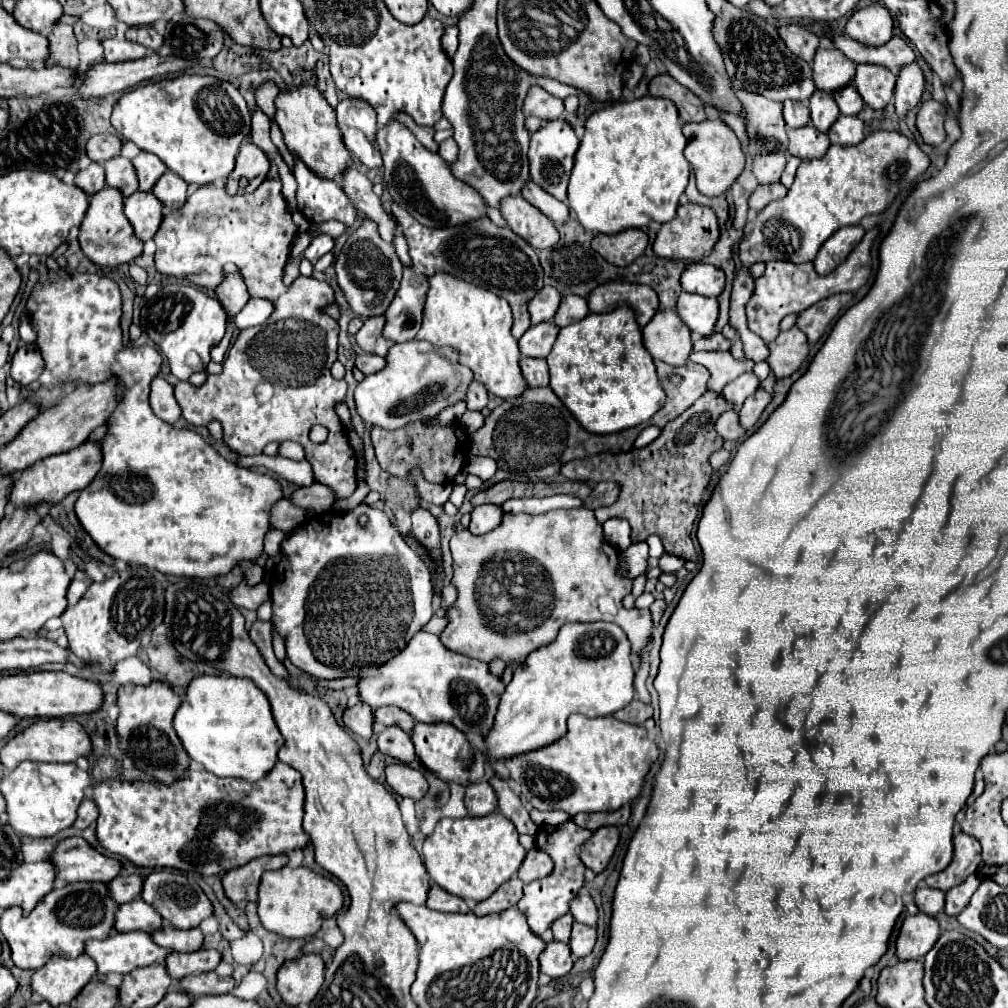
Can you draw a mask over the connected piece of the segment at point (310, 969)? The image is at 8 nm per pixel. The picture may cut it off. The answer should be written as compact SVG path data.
M304 953L298 959L286 961L278 971L276 989L286 1005L310 1003L324 983L324 961L320 955Z

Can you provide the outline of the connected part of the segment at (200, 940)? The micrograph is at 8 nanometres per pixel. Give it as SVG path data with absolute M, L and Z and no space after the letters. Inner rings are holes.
M164 923L156 933L152 933L152 939L168 949L180 951L180 953L192 953L202 949L204 945L204 935L202 931L196 929L176 929L170 923Z

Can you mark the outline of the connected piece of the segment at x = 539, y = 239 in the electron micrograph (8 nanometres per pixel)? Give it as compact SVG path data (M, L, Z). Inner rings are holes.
M520 195L504 197L498 209L508 221L510 229L528 241L534 249L548 249L558 241L558 229L554 221L524 201Z

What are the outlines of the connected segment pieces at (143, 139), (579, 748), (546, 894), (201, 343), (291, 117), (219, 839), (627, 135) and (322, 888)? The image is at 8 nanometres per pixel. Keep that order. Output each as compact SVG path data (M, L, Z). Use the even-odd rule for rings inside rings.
M178 75L124 93L112 113L112 127L140 149L158 155L186 183L206 185L232 173L238 147L250 133L250 117L244 97L232 83L208 75Z
M572 715L570 721L568 721L568 733L564 737L560 737L558 741L554 741L554 743L550 743L546 747L540 747L540 749L534 749L534 751L516 755L516 757L508 757L508 759L504 759L504 765L508 767L510 777L516 777L518 783L524 783L524 771L526 771L528 765L540 765L540 767L544 767L544 769L548 769L552 773L560 773L562 777L572 781L574 783L574 793L572 795L562 797L562 799L558 799L554 803L548 803L547 800L541 797L536 797L538 802L533 802L533 797L531 804L540 811L562 809L570 817L576 817L578 813L616 811L622 805L632 803L636 797L640 797L642 787L644 787L644 777L646 777L646 773L650 771L650 765L656 759L658 759L658 747L654 745L654 741L650 741L646 737L646 729L642 725L628 725L628 723L616 721L614 717L586 719L584 715Z
M574 821L560 823L558 827L540 827L536 833L536 847L546 851L554 859L554 869L548 877L536 879L524 887L524 897L518 901L518 909L526 915L530 929L536 935L542 935L558 917L568 913L570 901L584 887L584 863L578 857L580 845L584 845L592 837L590 829L578 827Z
M164 285L140 311L140 327L168 357L172 375L180 381L188 381L192 373L206 371L210 363L210 351L226 333L226 311L214 297L188 285ZM196 353L200 361L190 365L190 355Z
M302 85L296 91L286 91L276 97L276 115L278 127L282 129L284 143L288 151L308 165L322 179L340 179L350 167L350 153L342 141L342 133L336 123L336 111L328 101L316 91L316 87Z
M276 763L274 769L262 777L260 781L244 781L244 779L232 779L232 777L216 777L208 771L190 771L188 777L184 781L180 781L180 785L156 785L156 781L124 781L124 779L108 779L104 783L94 785L92 791L92 801L96 801L98 809L100 809L100 817L96 823L96 835L102 843L104 849L108 849L114 855L122 855L126 859L130 859L132 863L140 865L140 867L174 867L174 869L182 869L182 871L198 871L202 875L216 875L216 873L226 873L234 867L246 865L248 861L262 857L262 855L278 855L278 853L288 853L296 847L304 847L308 843L308 835L302 831L302 817L304 817L304 785L302 785L302 777L296 769L284 765L284 763ZM202 851L208 853L208 857L202 861Z
M646 95L594 111L584 123L584 135L574 157L574 169L568 183L568 205L576 211L578 221L586 229L608 235L630 227L644 227L650 219L658 223L670 221L692 171L690 163L682 155L684 147L686 139L682 137L682 121L678 119L676 105L668 99Z
M282 867L268 871L262 877L258 889L258 915L268 931L274 931L288 939L312 937L320 931L324 919L336 915L344 907L342 889L326 875L314 873L308 867Z

